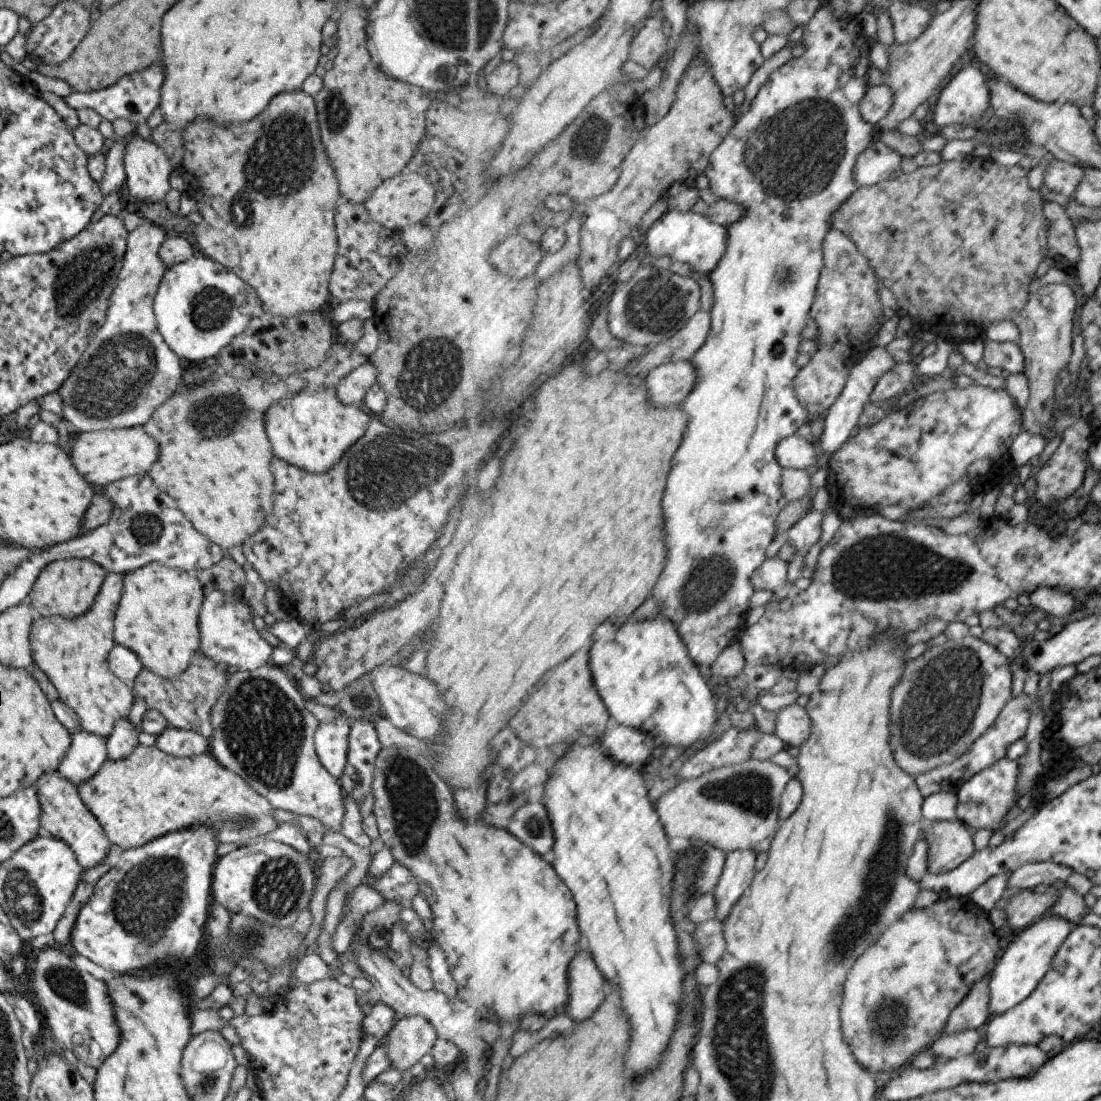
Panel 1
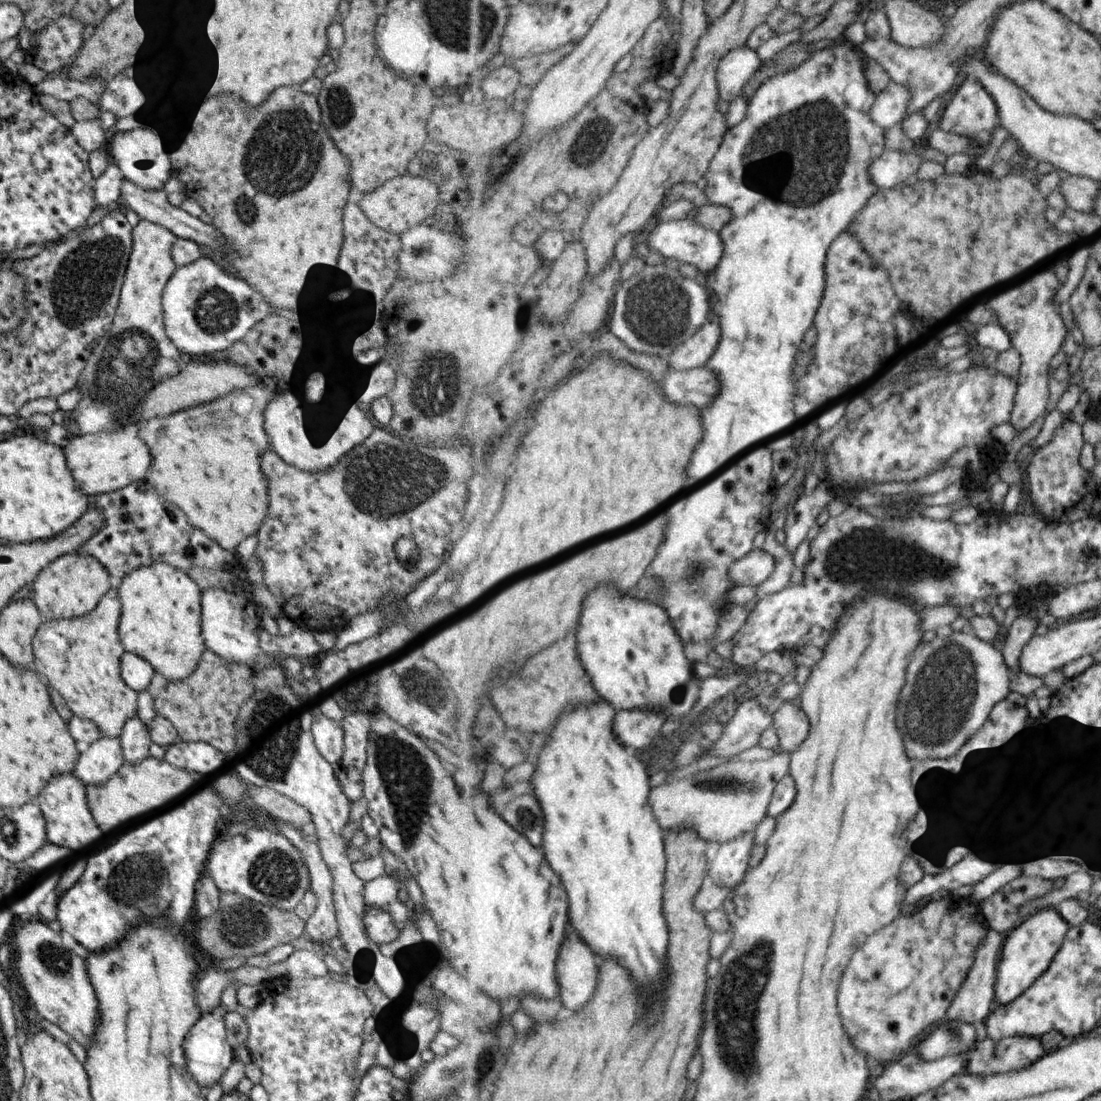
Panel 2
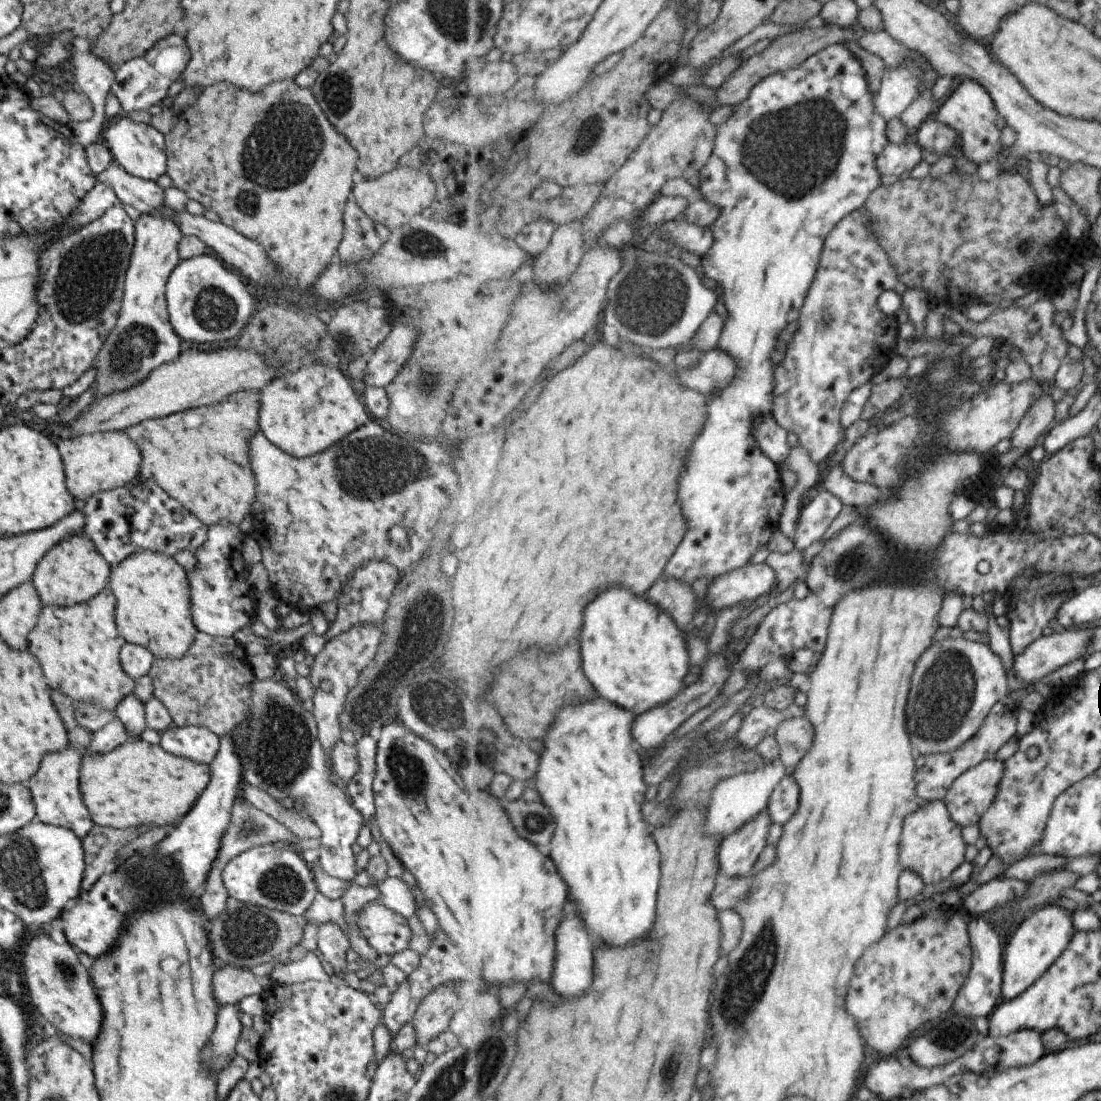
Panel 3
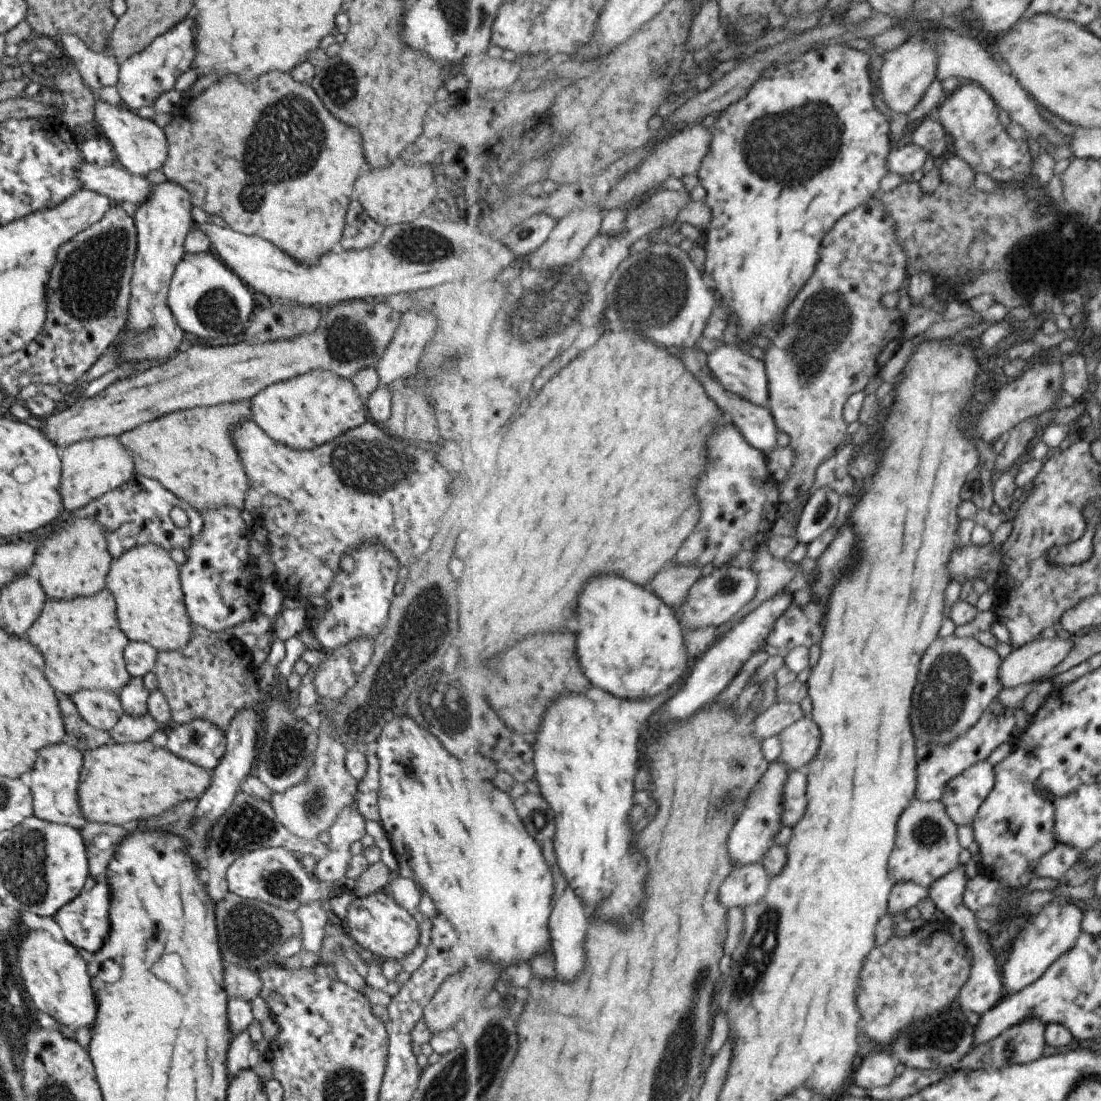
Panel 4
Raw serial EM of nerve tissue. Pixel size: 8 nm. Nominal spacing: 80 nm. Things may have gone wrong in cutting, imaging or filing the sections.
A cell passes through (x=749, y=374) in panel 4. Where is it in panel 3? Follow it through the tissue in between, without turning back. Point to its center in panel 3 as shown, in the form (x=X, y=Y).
(x=718, y=368)

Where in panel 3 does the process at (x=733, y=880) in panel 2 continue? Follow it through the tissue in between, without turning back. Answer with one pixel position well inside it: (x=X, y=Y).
(x=740, y=852)

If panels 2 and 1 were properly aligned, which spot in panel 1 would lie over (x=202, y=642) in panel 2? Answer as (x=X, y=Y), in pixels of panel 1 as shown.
(x=196, y=632)

